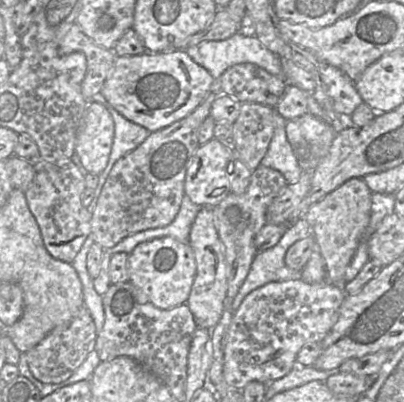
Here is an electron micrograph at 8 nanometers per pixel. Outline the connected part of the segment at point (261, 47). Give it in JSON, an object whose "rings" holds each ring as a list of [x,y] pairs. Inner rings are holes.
{"rings":[[[236,33],[224,40],[201,42],[186,52],[216,80],[229,67],[241,63],[255,64],[273,75],[283,75],[284,57],[270,51],[256,36]]]}

